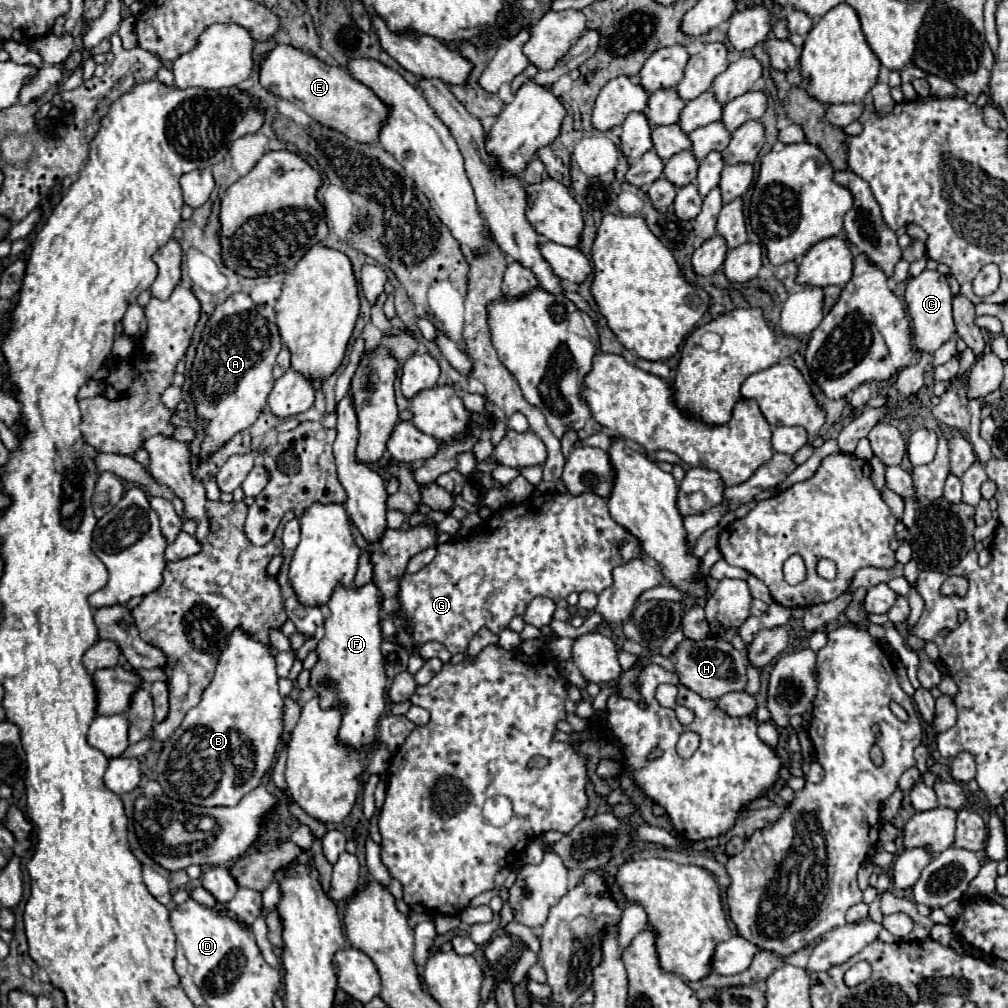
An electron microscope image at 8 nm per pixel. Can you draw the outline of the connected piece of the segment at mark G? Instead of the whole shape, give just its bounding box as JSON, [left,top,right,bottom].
[394,493,640,653]

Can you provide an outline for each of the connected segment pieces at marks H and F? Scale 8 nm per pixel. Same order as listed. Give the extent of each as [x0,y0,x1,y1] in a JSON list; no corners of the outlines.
[[674,637,748,699],[310,581,386,747]]

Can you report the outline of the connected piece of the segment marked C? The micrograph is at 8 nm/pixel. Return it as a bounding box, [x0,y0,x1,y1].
[904,271,956,353]

